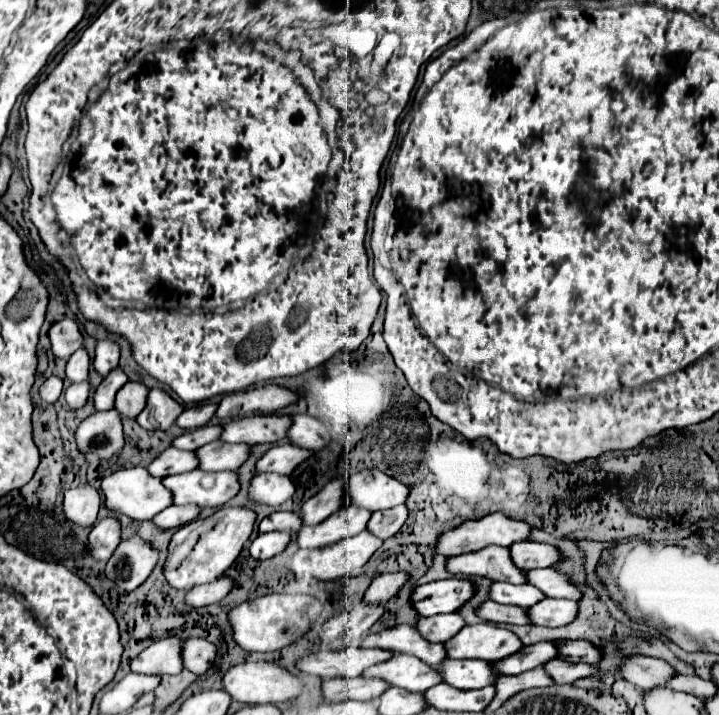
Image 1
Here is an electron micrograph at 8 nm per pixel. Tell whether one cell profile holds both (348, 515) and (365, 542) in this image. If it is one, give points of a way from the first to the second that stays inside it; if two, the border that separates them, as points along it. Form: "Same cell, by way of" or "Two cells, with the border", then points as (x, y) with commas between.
Two cells, with the border (299, 549), (322, 548), (323, 546), (340, 542), (343, 538), (356, 536), (367, 529)

